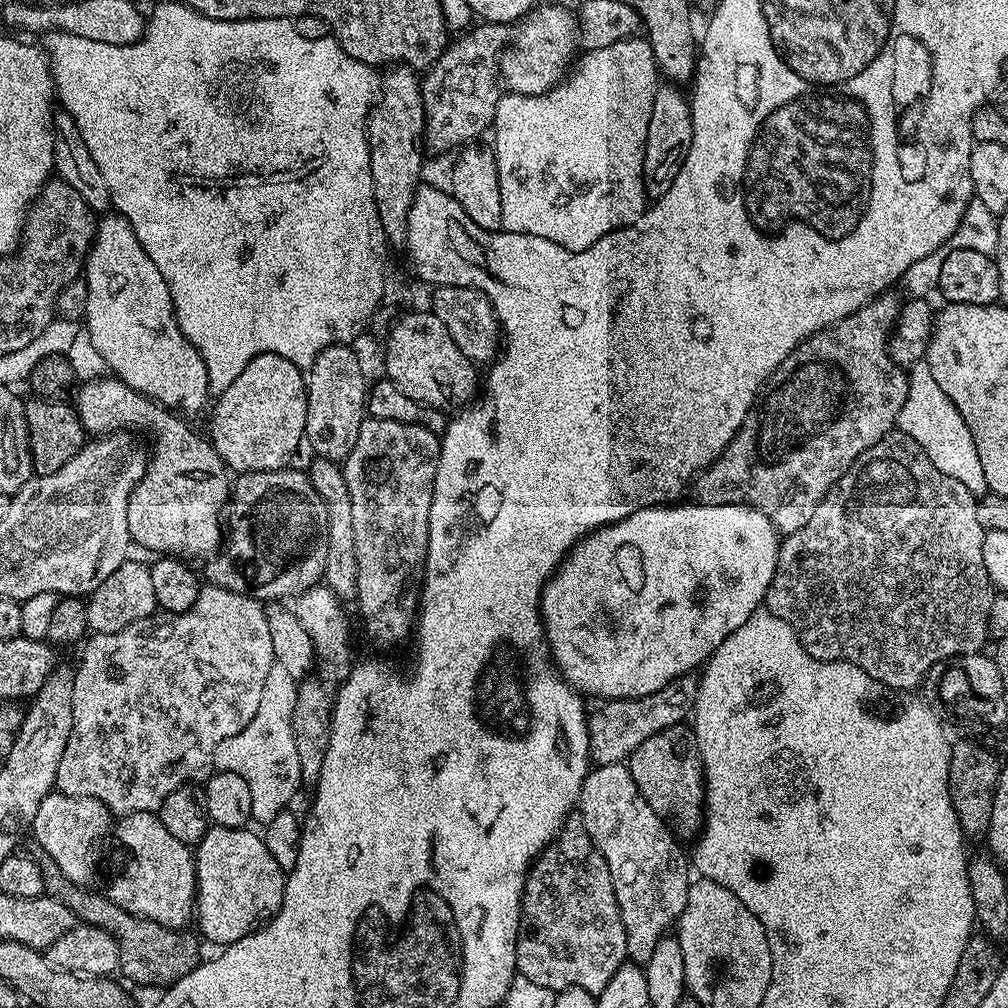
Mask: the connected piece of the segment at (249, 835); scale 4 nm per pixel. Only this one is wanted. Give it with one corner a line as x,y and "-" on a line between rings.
209,827
208,833
195,845
196,910
199,935
216,946
227,946
252,935
268,923
282,906
286,874
266,850
263,835
243,828

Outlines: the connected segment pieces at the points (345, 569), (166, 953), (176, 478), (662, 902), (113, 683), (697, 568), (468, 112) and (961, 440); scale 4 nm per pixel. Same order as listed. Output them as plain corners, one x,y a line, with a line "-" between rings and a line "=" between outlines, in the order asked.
316,458
313,461
312,465
307,465
306,471
314,490
318,490
328,515
328,557
323,583
340,601
355,601
357,599
358,558
354,550
354,517
350,511
350,490
346,490
344,469
334,460
=
33,847
30,855
42,870
42,882
47,895
53,896
55,900
67,906
79,923
98,926
116,939
120,951
118,972
125,981
133,980
136,984
149,984
150,987
159,989
161,986
186,978
190,970
194,970
201,964
201,941
195,935
192,937
188,930
167,928
158,922
144,920
141,916
135,916
119,908
103,891
91,892
93,890
91,887
70,882
70,878
66,878
66,874
58,870
58,862
50,858
46,850
=
90,380
81,383
79,388
74,407
85,433
141,428
156,435
144,476
128,495
126,526
132,535
131,543
148,552
156,552
152,554
171,554
177,558
211,557
221,547
222,513
230,500
230,472
211,443
179,420
182,418
175,411
135,392
121,380
=
627,763
602,764
593,767
584,779
578,801
578,815
586,834
594,842
594,846
606,858
606,866
610,870
610,878
614,882
614,890
618,898
618,906
622,914
622,926
626,930
626,946
628,960
643,965
654,954
654,946
666,935
668,928
679,921
682,910
686,906
690,875
690,860
680,849
681,841
674,835
673,829
642,798
634,778
630,774
=
205,583
203,587
201,587
198,598
194,602
194,606
190,606
190,610
186,610
185,612
174,612
171,614
160,614
152,619
139,620
137,624
131,624
117,632
98,632
89,635
87,639
83,641
82,649
83,648
84,653
80,656
80,665
75,665
74,675
72,677
74,722
72,723
72,733
66,742
66,750
62,754
62,762
58,762
56,788
64,796
89,796
90,798
94,798
98,802
102,802
106,805
109,812
116,818
129,816
132,812
156,812
162,806
164,799
170,794
174,794
174,790
178,790
183,784
207,781
208,777
211,776
214,771
214,754
216,753
216,748
222,742
226,742
226,738
234,738
234,734
238,734
238,730
242,730
246,727
250,722
250,718
254,718
254,714
258,714
258,702
262,702
262,686
266,686
266,674
270,674
270,666
274,663
274,642
270,642
270,622
268,621
268,613
265,605
248,592
235,592
229,588
223,588
217,584
209,583
=
684,503
643,508
624,520
589,532
570,549
560,567
545,582
544,592
540,595
540,614
544,621
544,638
548,642
549,653
560,675
585,697
601,696
601,701
607,702
638,698
662,690
662,686
666,686
674,678
689,675
707,664
714,650
718,650
718,646
722,646
722,642
726,642
726,638
730,638
730,634
734,634
734,630
738,630
738,626
742,626
742,622
749,620
764,604
764,596
776,573
782,543
781,533
776,531
770,518
748,504
=
477,23
473,32
465,34
461,40
453,39
444,53
432,63
422,76
424,94
424,144
436,152
448,152
459,149
469,142
476,142
484,131
493,127
496,107
502,95
502,84
498,79
498,64
501,52
508,47
513,35
512,24
=
926,362
913,364
907,369
907,373
906,402
902,402
902,410
898,410
896,428
914,438
926,458
930,458
930,462
934,462
935,468
942,470
942,474
962,482
962,486
966,486
966,490
970,490
977,498
985,495
988,492
988,483
982,470
982,462
978,459
978,446
974,446
970,426
966,426
962,414
958,414
958,406
954,406
946,390
938,386
932,367

